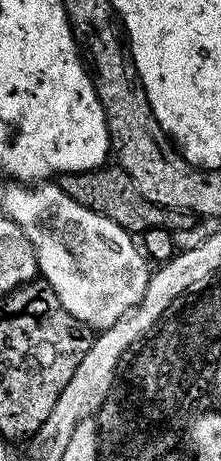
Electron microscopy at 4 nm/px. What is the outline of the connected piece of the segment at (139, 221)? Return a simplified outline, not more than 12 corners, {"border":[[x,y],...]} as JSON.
{"border":[[116,165],[60,176],[71,200],[130,233],[191,230],[147,201]]}

